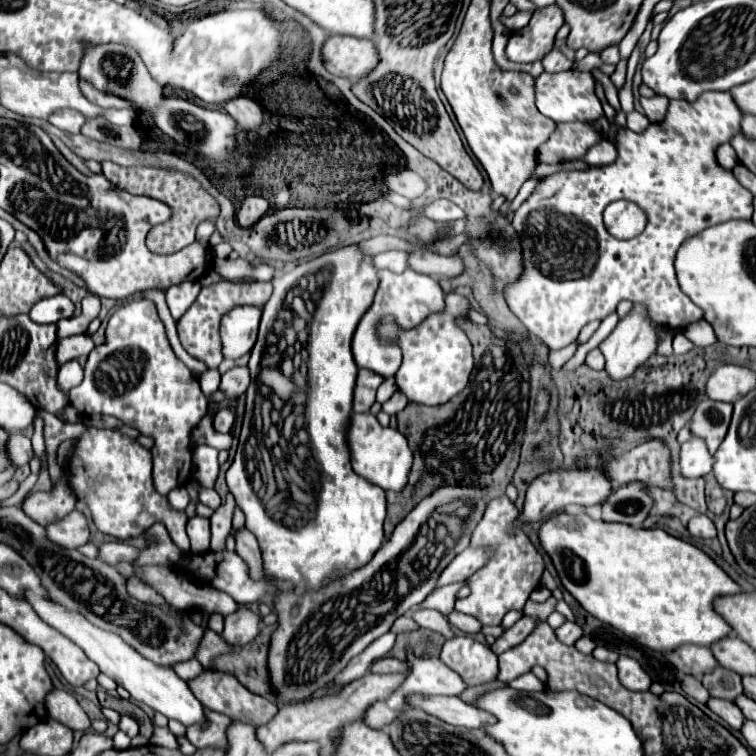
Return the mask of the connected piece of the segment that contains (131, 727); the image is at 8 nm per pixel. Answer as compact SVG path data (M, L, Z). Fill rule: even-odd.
M122 716L118 728L120 728L126 736L130 736L130 738L134 738L134 736L138 734L138 724L136 724L136 720L134 720L134 718L128 718L128 716Z

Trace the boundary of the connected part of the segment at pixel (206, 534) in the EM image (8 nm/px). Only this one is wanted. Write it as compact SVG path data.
M194 516L188 520L188 536L192 542L192 554L200 554L200 552L208 552L210 546L210 520L202 518L202 516Z

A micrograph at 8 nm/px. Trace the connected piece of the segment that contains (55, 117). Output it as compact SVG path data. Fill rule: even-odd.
M64 108L64 110L56 110L52 116L48 116L48 122L52 122L56 128L70 132L70 134L78 134L82 124L86 122L84 116L80 116L80 112Z

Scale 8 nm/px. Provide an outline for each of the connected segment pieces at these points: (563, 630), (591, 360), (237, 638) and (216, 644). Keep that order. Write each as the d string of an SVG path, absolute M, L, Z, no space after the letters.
M566 622L564 626L560 626L558 630L556 630L556 636L564 642L564 644L568 644L568 646L574 646L576 644L576 640L580 640L582 638L582 628L576 624L576 622Z
M598 348L590 350L590 352L588 352L588 356L586 356L586 364L588 364L590 368L602 370L602 368L604 368L604 356L602 356L602 352L600 352Z
M240 606L236 612L226 616L222 636L228 644L248 644L258 634L258 622L260 616L256 612L252 612L248 606Z
M210 628L204 630L204 636L196 648L196 654L194 658L204 666L204 668L210 668L212 666L212 660L224 652L230 652L230 646L216 634L212 632Z

